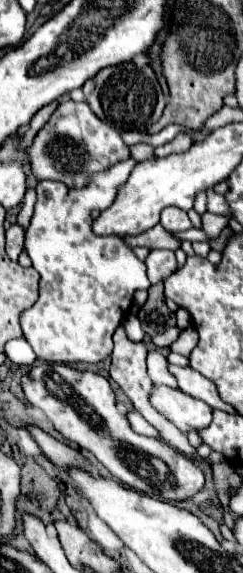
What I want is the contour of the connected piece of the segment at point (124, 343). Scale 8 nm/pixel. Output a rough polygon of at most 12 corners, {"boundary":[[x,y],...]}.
{"boundary":[[114,332],[110,376],[134,408],[186,456],[184,432],[150,408],[148,346]]}

